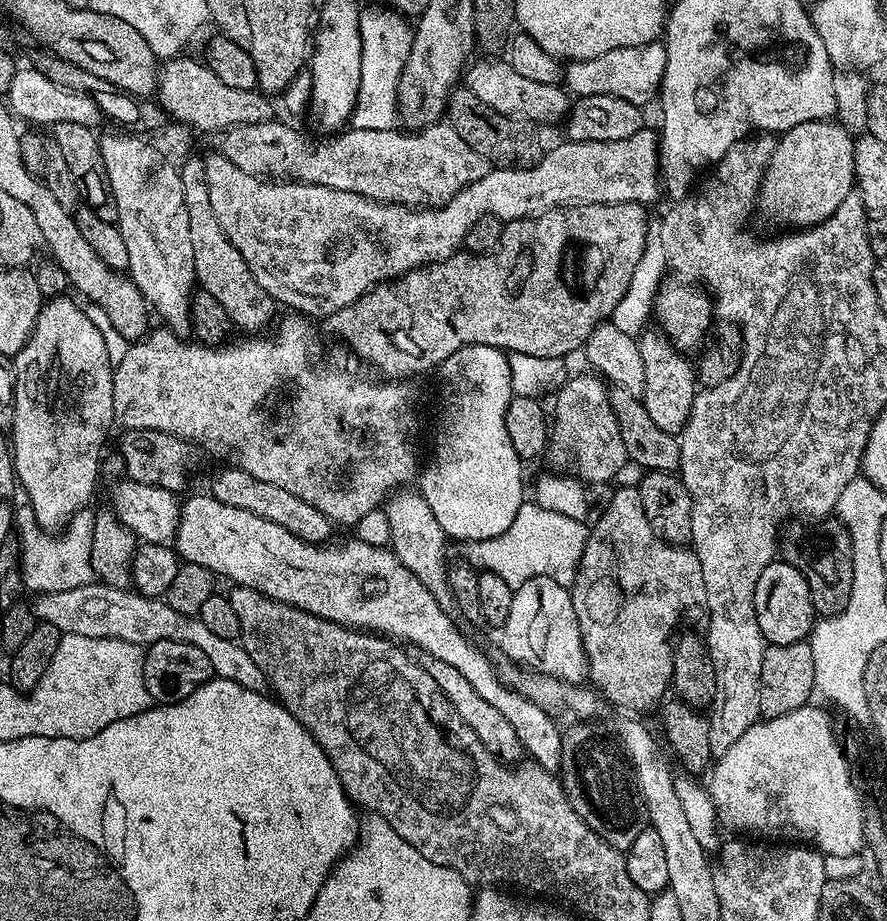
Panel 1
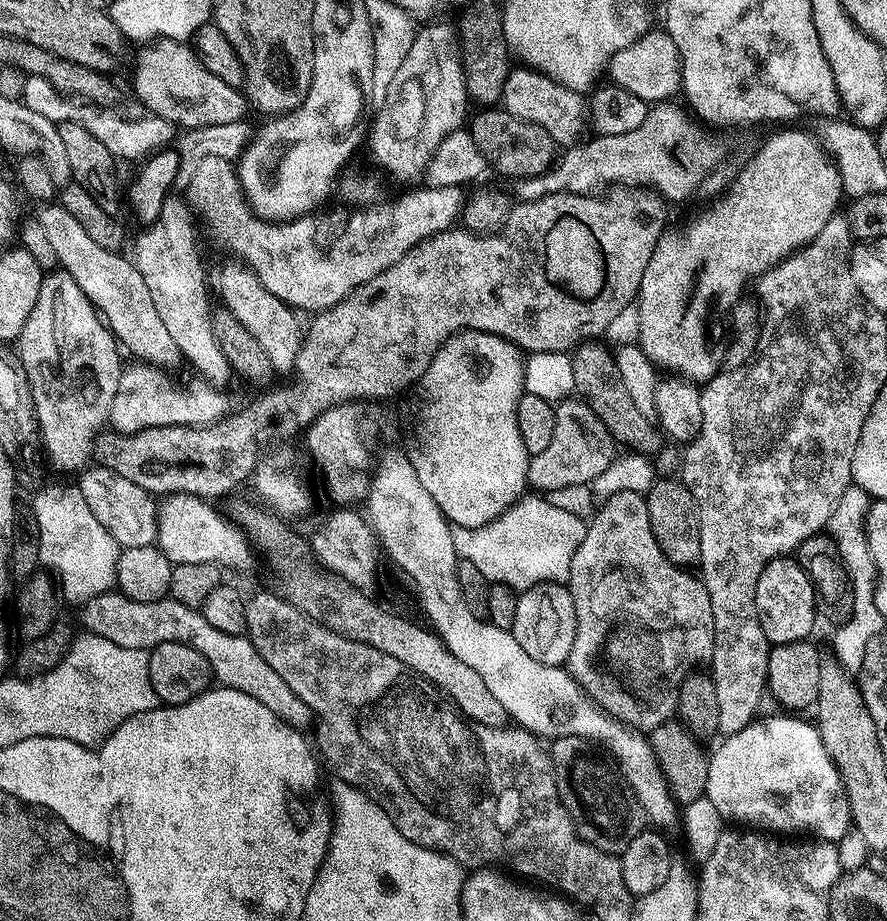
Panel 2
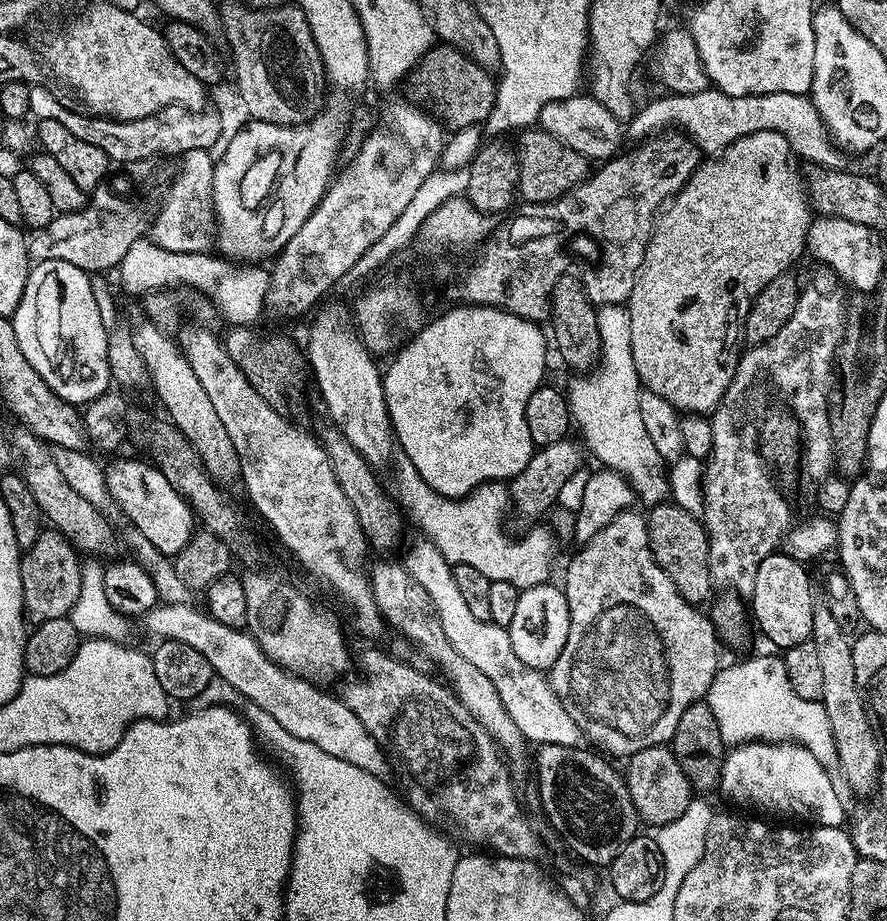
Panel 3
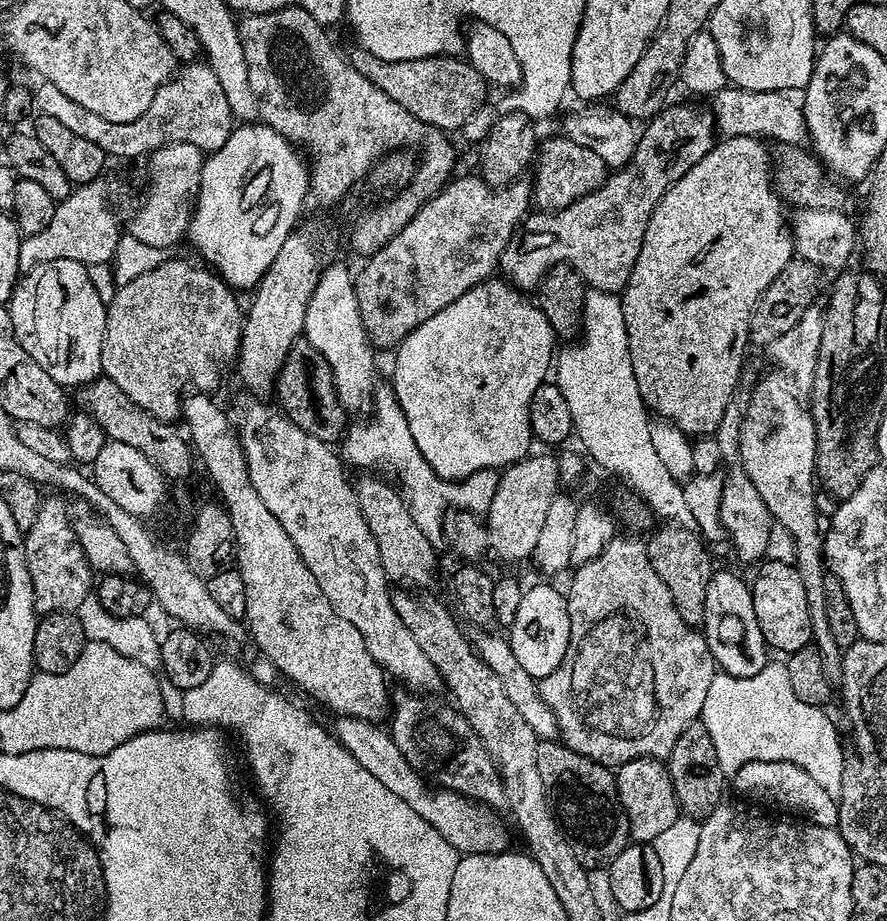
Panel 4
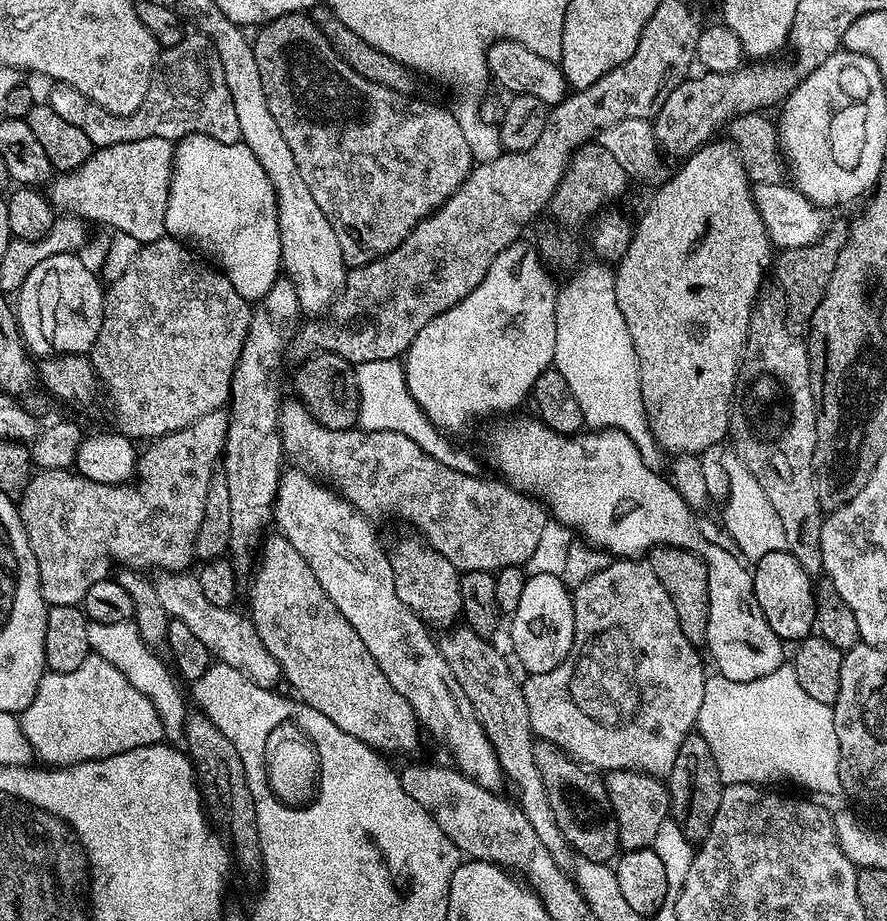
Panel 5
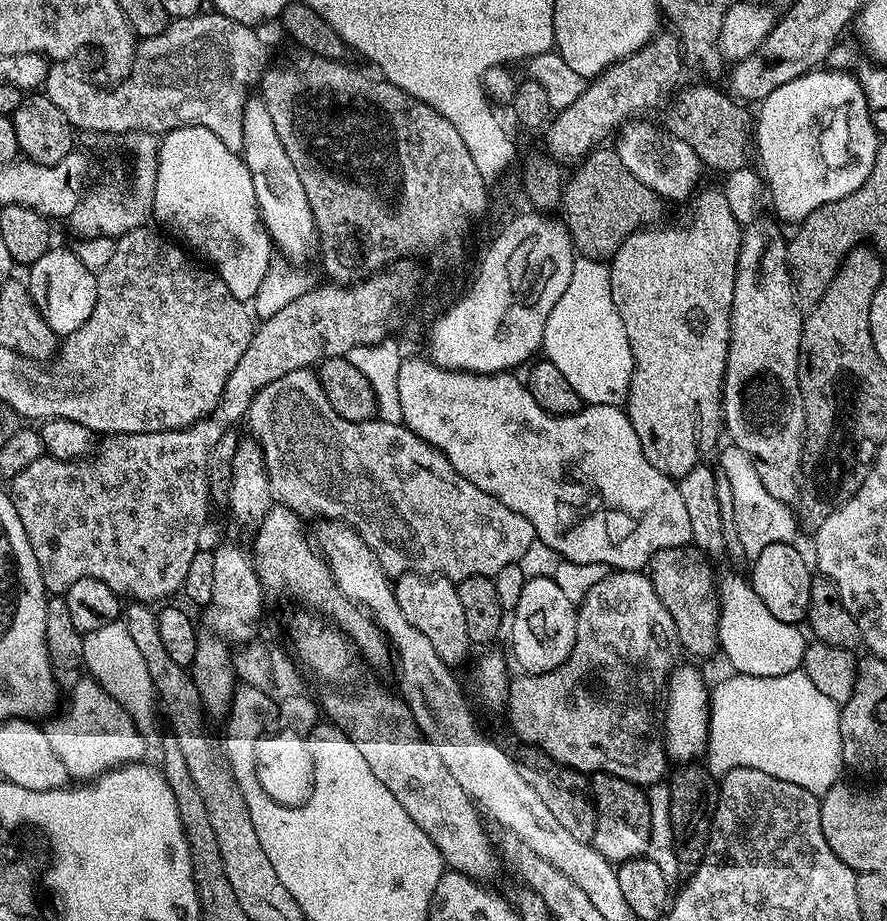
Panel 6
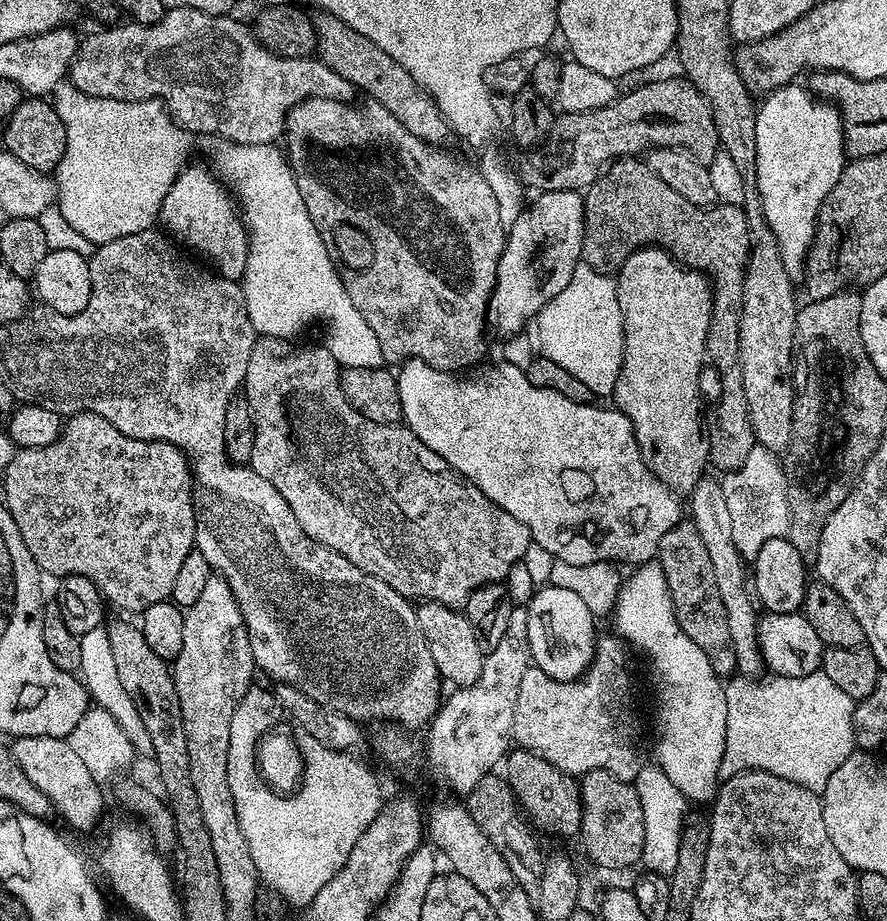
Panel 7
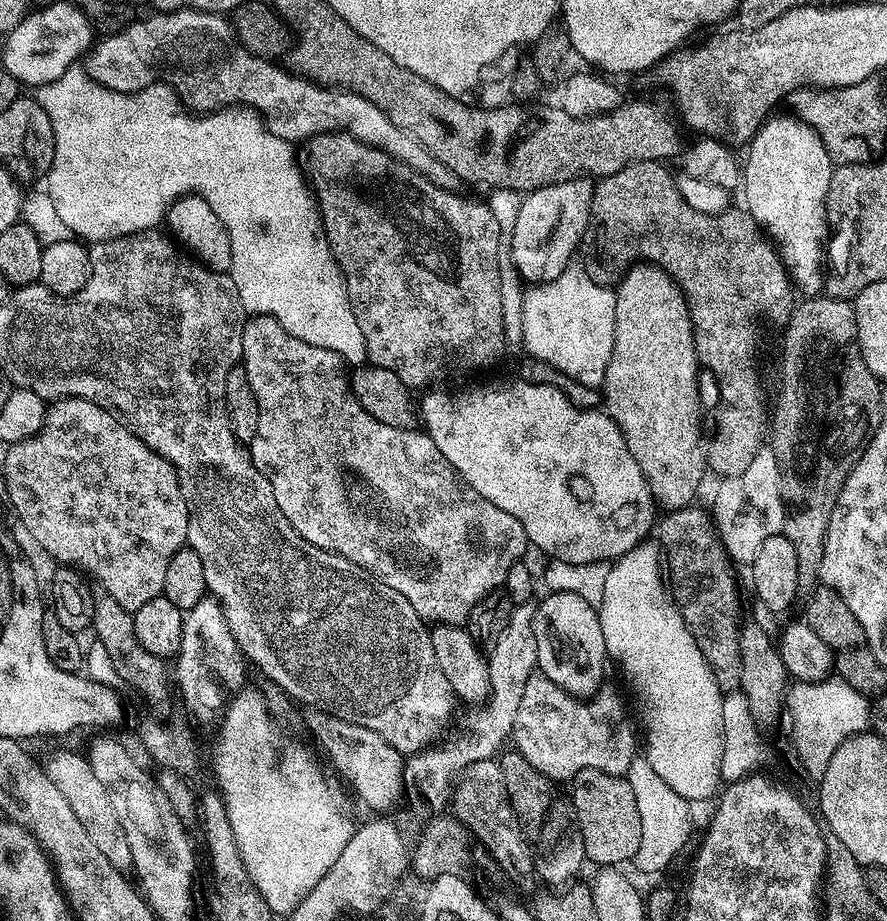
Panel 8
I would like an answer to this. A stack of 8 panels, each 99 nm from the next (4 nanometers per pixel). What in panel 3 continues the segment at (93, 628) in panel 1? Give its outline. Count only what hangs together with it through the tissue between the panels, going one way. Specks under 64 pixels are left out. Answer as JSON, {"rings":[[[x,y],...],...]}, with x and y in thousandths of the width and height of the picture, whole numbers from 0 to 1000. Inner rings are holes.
{"rings":[[[180,654],[162,666],[160,676],[169,689],[176,691],[177,696],[200,695],[210,697],[210,701],[219,701],[219,706],[223,706],[223,710],[237,719],[240,731],[264,745],[267,757],[300,771],[316,788],[331,797],[331,801],[354,806],[359,814],[368,814],[368,819],[377,819],[377,823],[386,823],[386,827],[395,827],[417,840],[426,844],[434,841],[435,817],[430,805],[408,788],[399,773],[388,765],[387,759],[379,757],[378,760],[353,739],[343,738],[317,725],[293,705],[291,697],[278,685],[250,680],[250,675],[236,669],[233,663],[225,661],[224,664],[216,659],[215,655]]]}

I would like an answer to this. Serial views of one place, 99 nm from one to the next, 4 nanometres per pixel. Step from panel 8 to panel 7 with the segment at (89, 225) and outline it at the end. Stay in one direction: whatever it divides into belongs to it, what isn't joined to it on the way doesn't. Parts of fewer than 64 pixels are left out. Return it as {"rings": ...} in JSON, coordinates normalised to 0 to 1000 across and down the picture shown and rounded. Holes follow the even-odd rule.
{"rings":[[[69,89],[61,97],[61,116],[74,141],[74,163],[61,188],[65,225],[52,226],[43,236],[57,271],[70,271],[70,235],[108,267],[138,258],[147,250],[171,248],[180,233],[187,206],[213,177],[212,164],[219,152],[218,144],[195,132],[179,106],[130,109],[90,100],[90,113],[97,116],[90,117],[90,135],[86,135],[86,109],[82,107],[81,113],[72,109],[72,100],[85,96],[79,89]],[[98,113],[108,113],[108,117],[104,117],[104,122],[108,122],[104,130],[95,126],[95,122],[99,122]],[[167,130],[171,130],[171,135],[167,135]],[[176,130],[185,130],[185,135],[176,135]],[[202,139],[203,152],[198,152]],[[253,154],[249,157],[239,169],[238,181],[242,190],[259,205],[280,250],[280,275],[273,312],[284,359],[293,365],[322,367],[331,360],[340,359],[346,352],[356,352],[362,347],[370,355],[365,360],[364,377],[377,384],[384,401],[399,397],[430,398],[434,394],[431,376],[426,376],[426,367],[423,366],[422,358],[417,358],[417,350],[413,350],[413,345],[404,341],[404,332],[399,332],[399,328],[395,328],[395,319],[390,319],[383,292],[377,289],[368,271],[368,263],[363,263],[363,254],[359,254],[345,228],[345,219],[340,219],[340,211],[336,211],[324,168],[307,156]],[[189,156],[194,156],[194,161],[189,161]]]}

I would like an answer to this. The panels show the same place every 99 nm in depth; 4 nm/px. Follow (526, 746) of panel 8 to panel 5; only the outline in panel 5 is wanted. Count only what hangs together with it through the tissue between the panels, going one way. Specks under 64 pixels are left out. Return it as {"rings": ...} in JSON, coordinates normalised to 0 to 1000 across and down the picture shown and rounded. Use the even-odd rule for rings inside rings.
{"rings":[[[694,606],[682,618],[676,618],[667,625],[651,635],[645,643],[645,661],[647,662],[647,697],[638,710],[638,714],[625,727],[611,732],[599,732],[595,739],[590,739],[589,750],[593,764],[595,786],[604,803],[614,803],[635,814],[639,821],[651,825],[667,836],[684,840],[692,836],[710,836],[726,838],[731,843],[751,845],[760,832],[760,823],[764,823],[764,810],[785,790],[787,771],[791,771],[791,754],[796,729],[789,718],[786,700],[779,699],[769,688],[769,680],[764,680],[764,667],[760,667],[760,656],[755,654],[755,645],[742,632],[737,619],[722,606]]]}

